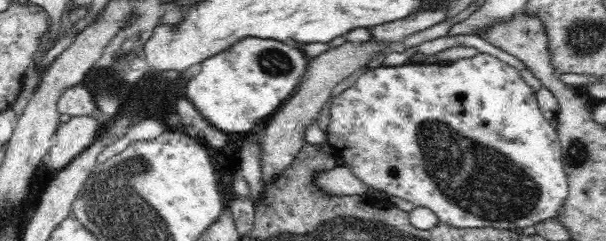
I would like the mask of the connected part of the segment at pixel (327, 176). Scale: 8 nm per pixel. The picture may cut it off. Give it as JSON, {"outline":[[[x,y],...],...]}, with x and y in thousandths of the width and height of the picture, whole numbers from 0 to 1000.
{"outline":[[[559,685],[541,710],[525,710],[518,734],[518,763],[531,780],[538,805],[554,813],[592,813],[606,801],[609,780],[597,759],[569,685]]]}

